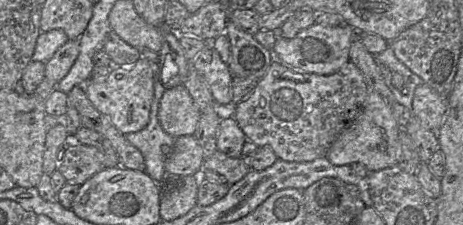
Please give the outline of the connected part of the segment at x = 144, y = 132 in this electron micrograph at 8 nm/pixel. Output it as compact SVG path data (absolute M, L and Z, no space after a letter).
M160 71L155 75L153 88L154 95L149 123L144 129L125 134L125 137L128 142L141 152L145 162L145 172L156 183L161 183L167 176L164 168L167 157L163 155L161 147L162 145L173 147L175 138L163 130L158 120L159 103L165 91L165 87L160 79Z

